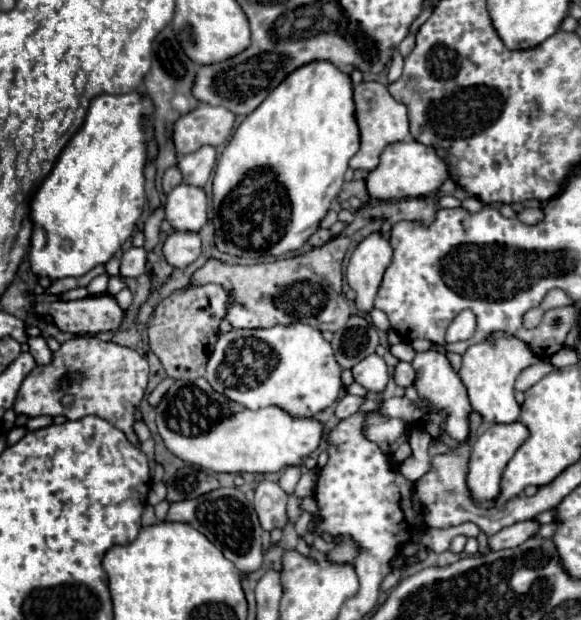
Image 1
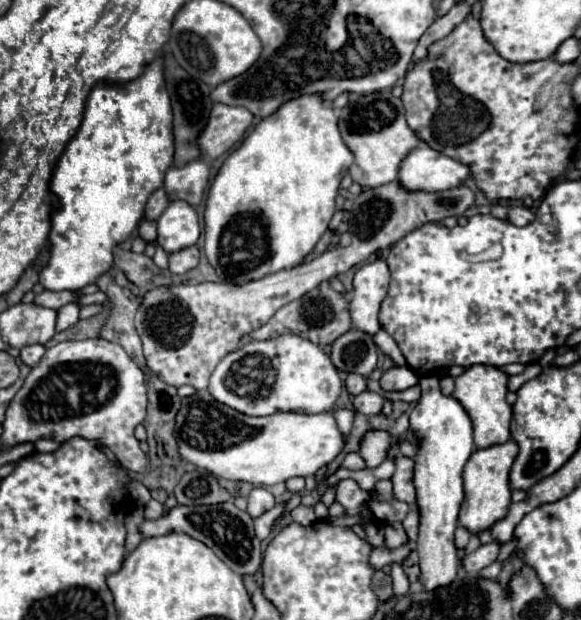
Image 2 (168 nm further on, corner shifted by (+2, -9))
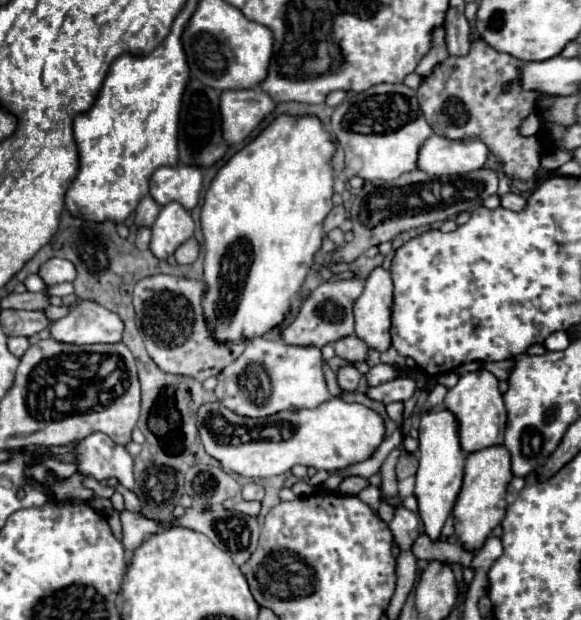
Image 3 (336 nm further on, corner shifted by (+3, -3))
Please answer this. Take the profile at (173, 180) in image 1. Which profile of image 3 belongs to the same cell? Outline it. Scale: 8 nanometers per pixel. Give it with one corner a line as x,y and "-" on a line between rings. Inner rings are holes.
148,195
136,207
136,227
150,227
160,213
160,205

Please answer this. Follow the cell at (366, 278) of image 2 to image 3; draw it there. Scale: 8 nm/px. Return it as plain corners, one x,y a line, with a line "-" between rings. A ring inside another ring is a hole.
376,267
364,281
364,291
354,303
356,335
376,351
390,347
392,279
384,267

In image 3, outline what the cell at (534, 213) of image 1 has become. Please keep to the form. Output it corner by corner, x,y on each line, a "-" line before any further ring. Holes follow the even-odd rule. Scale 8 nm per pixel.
506,193
502,197
502,207
510,209
510,211
522,211
526,207
526,199
518,193

